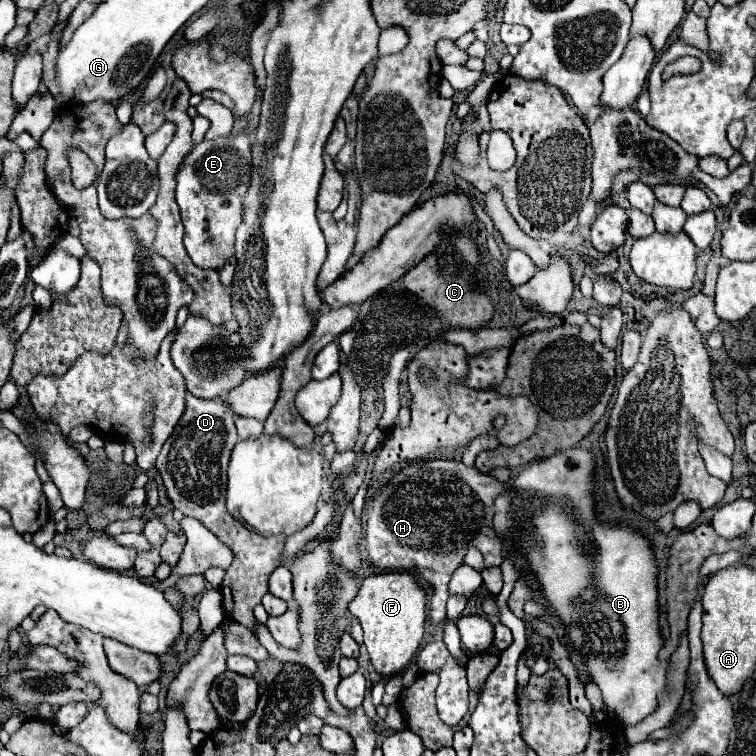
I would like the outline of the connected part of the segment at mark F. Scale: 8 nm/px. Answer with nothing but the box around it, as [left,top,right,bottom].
[349,572,427,676]

